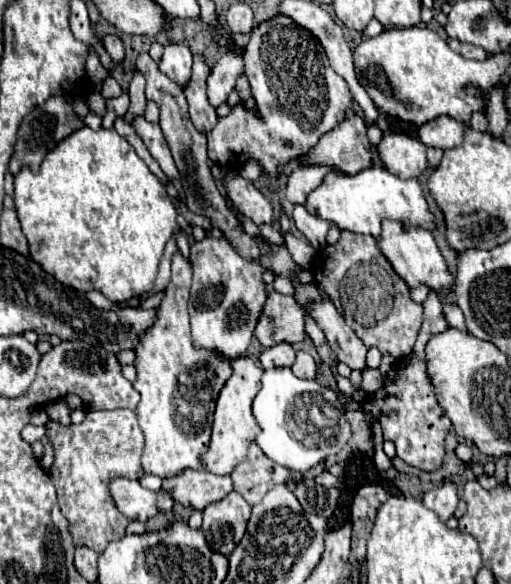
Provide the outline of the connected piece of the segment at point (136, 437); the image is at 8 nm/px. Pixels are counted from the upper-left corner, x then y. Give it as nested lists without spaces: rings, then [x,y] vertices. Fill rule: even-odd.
[[[89,410],[81,424],[57,426],[47,422],[47,436],[55,446],[55,462],[49,476],[57,488],[57,498],[63,516],[69,520],[69,530],[75,546],[87,546],[101,554],[113,540],[125,536],[129,520],[117,510],[109,484],[115,478],[141,480],[143,434],[137,426],[133,410]]]

